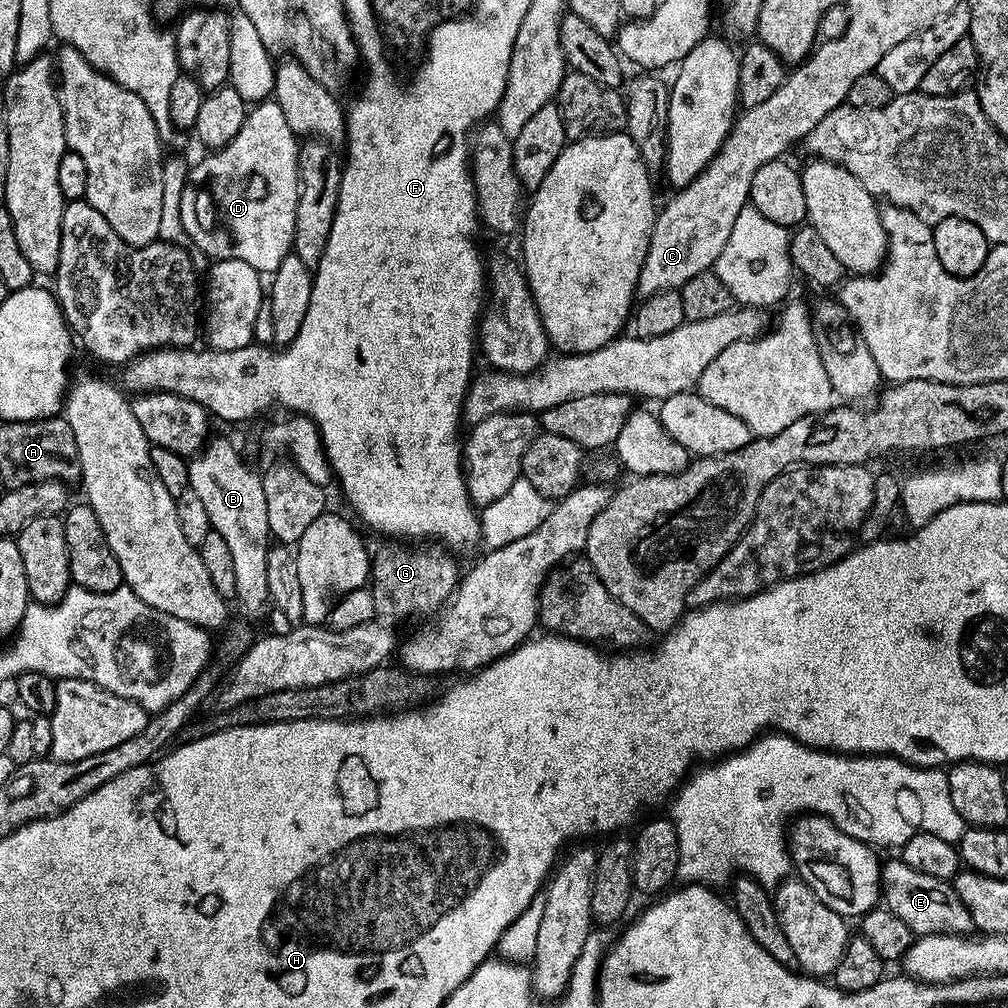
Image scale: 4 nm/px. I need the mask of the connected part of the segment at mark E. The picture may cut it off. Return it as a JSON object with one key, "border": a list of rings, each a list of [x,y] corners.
{"border":[[[899,858],[884,860],[880,870],[880,887],[882,900],[887,908],[916,936],[926,934],[968,934],[973,931],[970,914],[953,891],[947,880],[930,878],[930,874],[918,874],[918,870],[910,870]]]}

